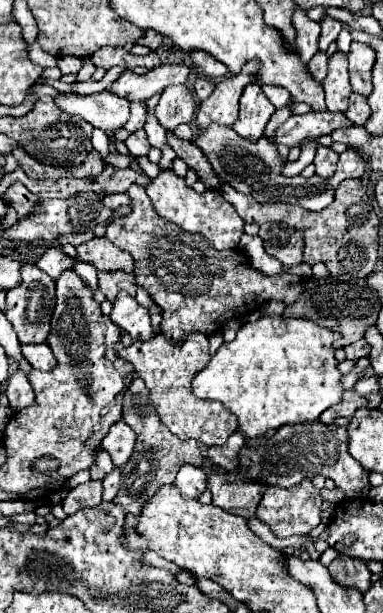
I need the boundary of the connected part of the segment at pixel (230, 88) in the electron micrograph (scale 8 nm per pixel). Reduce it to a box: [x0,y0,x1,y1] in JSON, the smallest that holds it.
[196,60,258,128]

